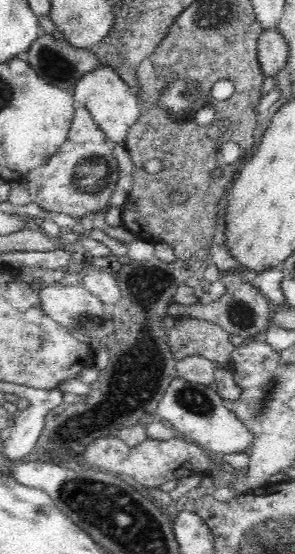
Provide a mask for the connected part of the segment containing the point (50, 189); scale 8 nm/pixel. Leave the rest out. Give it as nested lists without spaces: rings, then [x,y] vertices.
[[[77,104],[68,140],[51,156],[46,166],[29,172],[25,178],[32,202],[47,212],[67,214],[74,219],[101,210],[119,180],[118,162],[113,150],[114,144],[101,131],[89,109]]]

